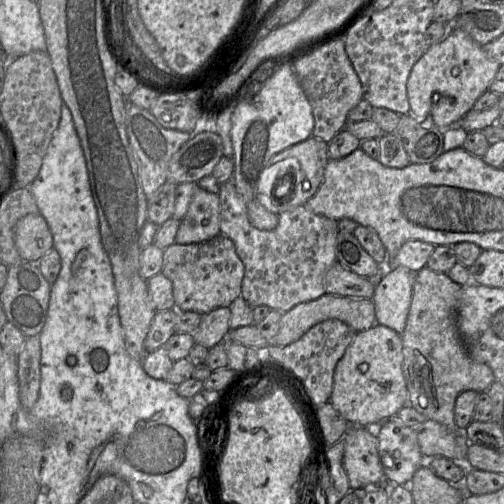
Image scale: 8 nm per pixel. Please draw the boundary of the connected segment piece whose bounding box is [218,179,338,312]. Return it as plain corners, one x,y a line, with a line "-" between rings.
233,180
220,185
220,233
229,237
244,265
240,296
250,307
268,306
271,310
286,312
300,303
315,300
325,294
324,275
336,262
337,221
315,214
304,205
294,207
278,215
278,224
273,230
259,230
249,221
246,204
237,192

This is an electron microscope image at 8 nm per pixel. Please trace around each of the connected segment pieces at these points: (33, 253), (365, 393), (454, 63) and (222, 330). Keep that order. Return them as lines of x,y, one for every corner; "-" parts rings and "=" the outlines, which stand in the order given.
40,213
21,218
14,229
14,240
23,261
39,262
53,248
53,236
=
374,324
368,330
356,332
334,370
329,402
351,426
366,427
384,418
393,418
408,404
408,389
402,366
402,339
396,331
=
450,27
445,38
431,45
410,71
406,84
410,113
418,121
432,121
441,129
458,125
478,98
489,90
500,66
467,33
=
218,307
209,313
202,314
199,327
192,334
196,344
207,349
227,340
231,331
229,326
230,308

